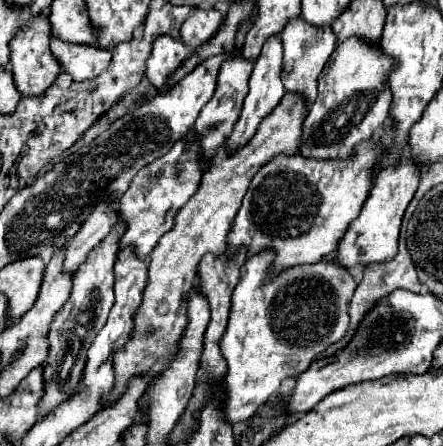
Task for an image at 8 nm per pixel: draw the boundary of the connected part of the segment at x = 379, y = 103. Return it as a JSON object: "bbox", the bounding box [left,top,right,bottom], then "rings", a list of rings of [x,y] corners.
{"bbox":[303,35,393,159],"rings":[[[357,35],[335,47],[319,75],[319,95],[303,123],[303,157],[349,159],[359,141],[367,141],[375,131],[381,131],[385,117],[389,117],[389,87],[385,87],[385,71],[389,67],[393,63],[377,51],[377,43],[357,39]]]}

